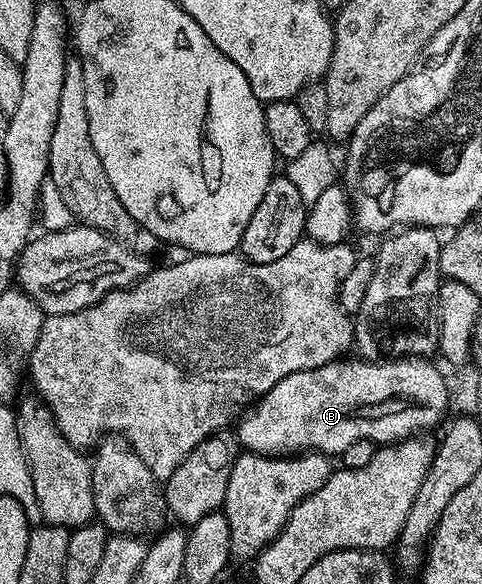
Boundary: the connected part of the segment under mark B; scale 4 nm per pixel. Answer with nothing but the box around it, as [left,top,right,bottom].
[236,356,449,456]

